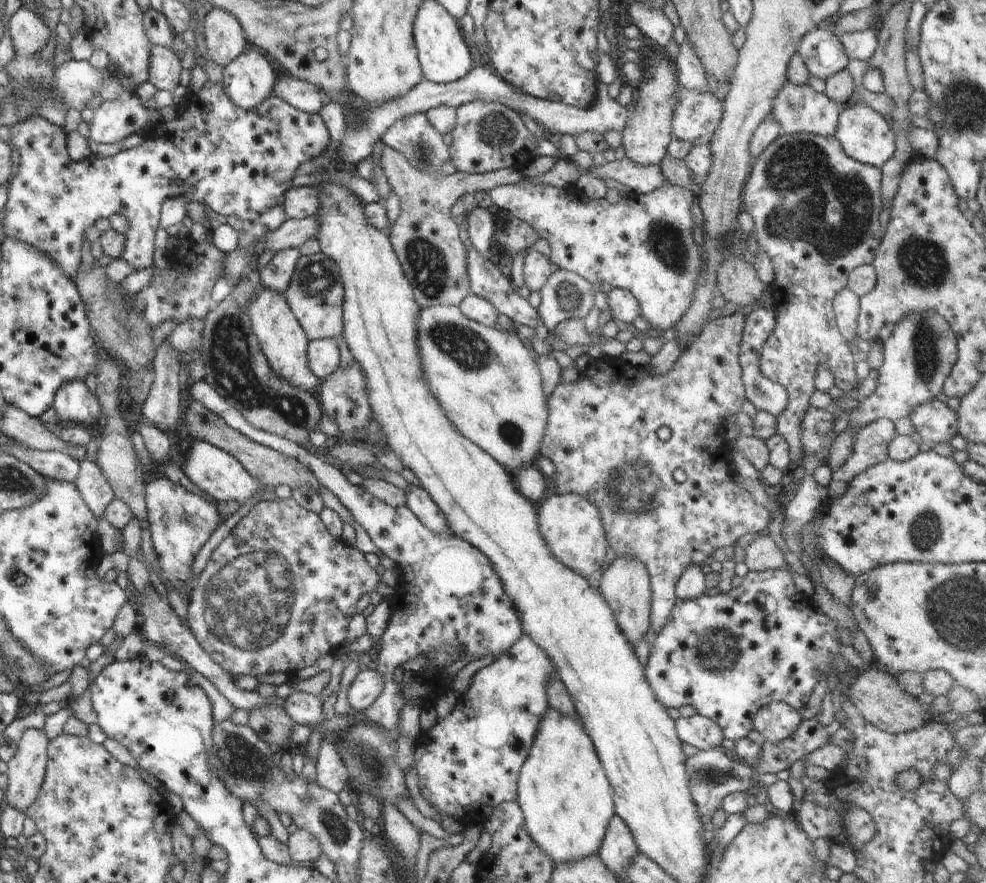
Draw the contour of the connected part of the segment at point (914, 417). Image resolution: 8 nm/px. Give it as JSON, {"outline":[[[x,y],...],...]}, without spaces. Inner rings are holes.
{"outline":[[[934,399],[910,412],[913,428],[925,444],[952,443],[959,436],[957,410]]]}

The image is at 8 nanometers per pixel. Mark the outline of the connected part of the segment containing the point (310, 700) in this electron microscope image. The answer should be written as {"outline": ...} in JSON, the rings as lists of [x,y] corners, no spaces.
{"outline":[[[294,691],[283,700],[283,709],[295,724],[309,726],[311,730],[313,726],[325,721],[322,706],[321,698],[304,691]]]}

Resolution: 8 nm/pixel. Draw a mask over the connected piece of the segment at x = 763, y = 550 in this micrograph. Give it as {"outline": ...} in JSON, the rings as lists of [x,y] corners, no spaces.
{"outline":[[[766,533],[758,534],[745,549],[744,563],[750,571],[765,571],[788,566],[778,546]]]}

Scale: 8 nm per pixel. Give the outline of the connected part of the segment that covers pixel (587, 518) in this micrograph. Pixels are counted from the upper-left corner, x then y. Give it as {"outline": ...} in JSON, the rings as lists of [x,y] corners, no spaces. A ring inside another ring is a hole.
{"outline":[[[556,493],[542,499],[536,506],[539,531],[550,547],[552,554],[567,567],[587,579],[605,567],[608,541],[603,529],[600,509],[586,495],[578,493]]]}

